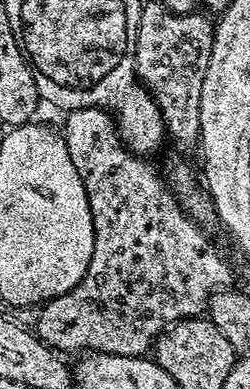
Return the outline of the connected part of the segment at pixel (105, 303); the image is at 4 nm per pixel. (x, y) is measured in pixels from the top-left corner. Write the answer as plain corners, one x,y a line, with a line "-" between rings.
77,108
66,113
67,121
61,127
61,135
65,146
69,150
69,159
73,161
73,167
77,174
81,174
81,182
85,186
85,194
89,198
89,211
93,214
93,258
89,258
89,266
77,286
57,298
46,301
38,309
39,321
33,324
33,331
44,344
54,348
60,354
75,352
74,354
104,352
114,356
141,356
146,357
152,351
153,345
158,340
159,335
167,331
172,324
179,320
189,320
199,318
206,313
207,300
217,291
220,291
232,283
231,268
227,265
227,260
211,245
211,240
206,236
204,229
196,224
187,211
179,205
179,199
171,191
168,181
159,177
159,172
150,164
150,159
142,155
130,152
123,145
123,139
119,137
119,131
115,128
115,121
110,112
101,108

